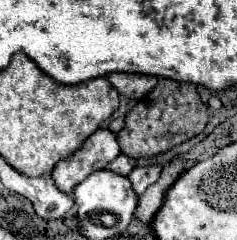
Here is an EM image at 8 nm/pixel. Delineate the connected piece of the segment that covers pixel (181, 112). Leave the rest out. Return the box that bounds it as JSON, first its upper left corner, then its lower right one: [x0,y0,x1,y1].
[119,78,207,158]

